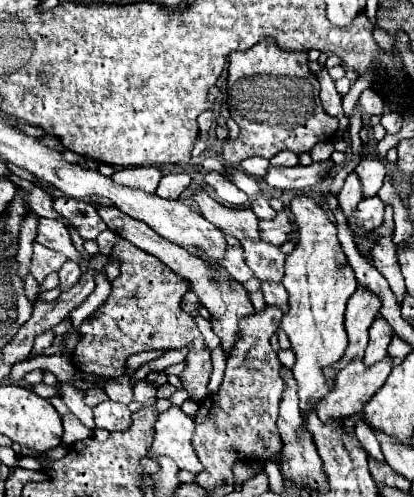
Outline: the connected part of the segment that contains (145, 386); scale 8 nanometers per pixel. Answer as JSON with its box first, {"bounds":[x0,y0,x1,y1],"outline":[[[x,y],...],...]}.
{"bounds":[133,381,157,403],"outline":[[[139,381],[139,383],[135,385],[133,393],[135,393],[135,401],[139,401],[139,403],[145,403],[145,401],[149,401],[151,397],[155,397],[155,393],[157,393],[157,387],[155,387],[153,383],[149,383],[149,381]]]}

